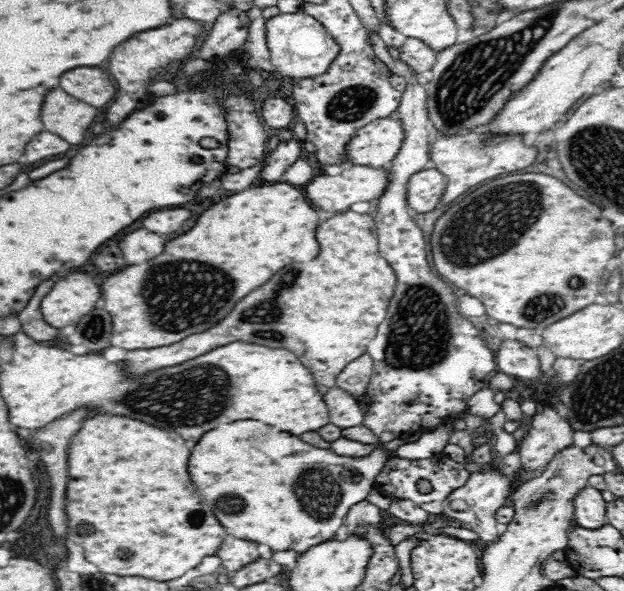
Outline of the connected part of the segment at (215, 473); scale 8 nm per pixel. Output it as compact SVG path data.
M236 420L200 436L192 448L188 472L196 486L196 492L206 498L206 506L212 508L216 518L226 526L230 534L258 544L268 544L276 552L292 549L302 554L311 546L335 537L342 516L347 514L352 504L366 499L368 492L375 486L376 476L382 472L390 458L424 460L434 457L443 452L454 432L456 428L453 422L442 423L427 430L415 441L402 441L389 453L384 447L385 442L380 441L370 454L355 457L338 455L331 448L312 446L290 432L278 432L272 426L262 426L258 420Z

